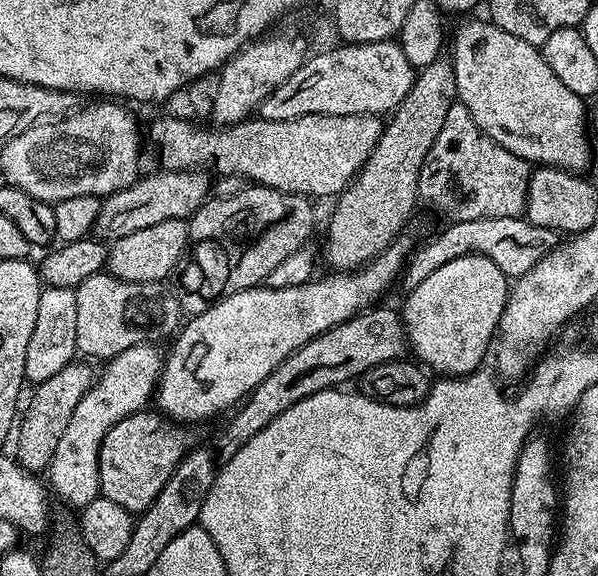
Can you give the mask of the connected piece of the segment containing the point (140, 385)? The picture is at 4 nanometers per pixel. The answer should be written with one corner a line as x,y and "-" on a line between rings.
147,342
137,343
132,349
124,349
124,353
115,355
105,364
106,367
95,378
93,385
80,397
80,405
72,413
72,421
56,441
56,453
52,453
52,461
48,468
49,486
70,507
81,509
89,505
93,499
99,498
100,485
100,445
112,429
124,417
143,410
146,403
155,398
158,390
158,380
162,378
163,352
158,352
157,346

